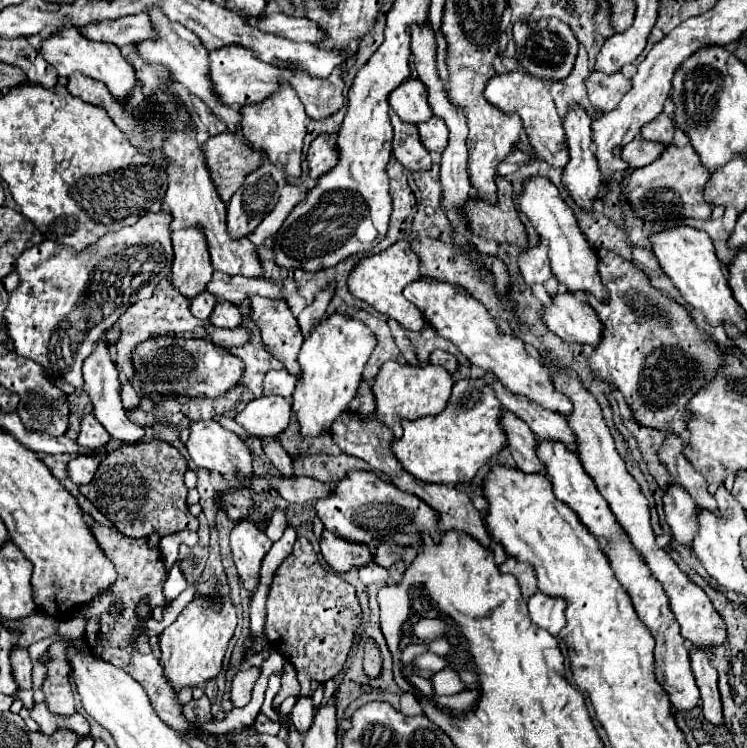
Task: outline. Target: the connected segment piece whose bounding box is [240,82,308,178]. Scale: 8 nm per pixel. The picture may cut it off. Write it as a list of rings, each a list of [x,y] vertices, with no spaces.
[[[284,82],[278,94],[268,98],[268,102],[256,104],[256,106],[244,106],[240,108],[240,114],[244,116],[244,138],[248,144],[256,150],[262,150],[264,156],[272,164],[282,164],[288,176],[300,178],[302,174],[302,144],[306,136],[306,124],[308,116],[304,110],[304,104],[300,102],[296,90]]]

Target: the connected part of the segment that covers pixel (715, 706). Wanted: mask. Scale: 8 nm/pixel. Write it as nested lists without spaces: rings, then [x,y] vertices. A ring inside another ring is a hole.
[[[690,650],[690,660],[692,660],[696,684],[700,688],[704,718],[714,726],[724,726],[722,702],[720,702],[720,692],[718,692],[718,674],[716,674],[714,666],[710,664],[708,652]]]

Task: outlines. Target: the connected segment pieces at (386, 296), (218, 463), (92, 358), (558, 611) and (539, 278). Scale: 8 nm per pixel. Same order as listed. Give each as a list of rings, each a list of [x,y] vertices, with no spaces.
[[[400,240],[396,244],[392,244],[390,248],[374,254],[374,256],[366,256],[362,258],[354,270],[348,276],[348,290],[352,296],[368,302],[376,312],[386,314],[390,318],[394,318],[396,322],[400,322],[406,330],[422,330],[424,328],[424,316],[420,314],[420,310],[408,302],[402,296],[402,290],[408,282],[414,282],[416,278],[420,278],[420,270],[418,270],[418,256],[410,250],[410,244]]]
[[[204,420],[204,422],[194,422],[190,426],[190,438],[186,442],[186,448],[194,460],[196,466],[200,468],[214,468],[222,474],[222,478],[234,488],[234,490],[244,490],[244,482],[254,476],[252,470],[252,454],[246,446],[244,440],[240,440],[234,432],[222,428],[214,420]]]
[[[104,336],[94,344],[92,354],[84,360],[84,364],[82,364],[82,374],[84,374],[84,392],[86,392],[86,394],[90,396],[90,400],[92,400],[96,420],[108,430],[108,434],[110,434],[112,438],[118,438],[118,440],[122,440],[122,442],[126,442],[126,444],[140,442],[140,440],[146,436],[146,430],[140,428],[138,424],[130,422],[128,416],[126,416],[126,410],[124,410],[122,400],[120,400],[118,370],[116,370],[116,364],[112,362],[112,358],[110,358],[108,342],[104,340]]]
[[[538,592],[528,600],[528,612],[532,622],[548,630],[552,636],[558,636],[560,630],[566,626],[564,600],[560,598],[548,598]]]
[[[542,242],[536,248],[526,248],[518,258],[518,266],[526,284],[544,284],[552,278],[548,246],[544,246]]]

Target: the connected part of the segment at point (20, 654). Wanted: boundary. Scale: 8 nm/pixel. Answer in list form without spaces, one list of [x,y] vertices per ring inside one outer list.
[[[14,648],[10,652],[10,664],[12,664],[12,676],[20,690],[32,688],[32,662],[26,648]]]

